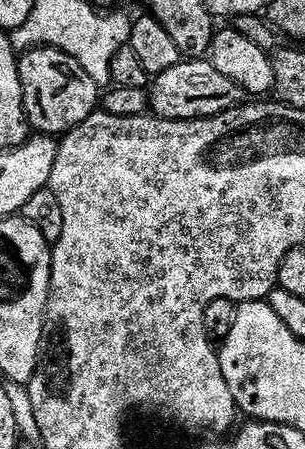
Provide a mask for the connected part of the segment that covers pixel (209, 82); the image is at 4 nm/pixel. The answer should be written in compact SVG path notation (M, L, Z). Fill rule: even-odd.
M183 59L177 67L158 74L149 86L149 109L165 121L196 121L199 117L216 117L244 104L245 94L233 79L225 79L207 59Z

